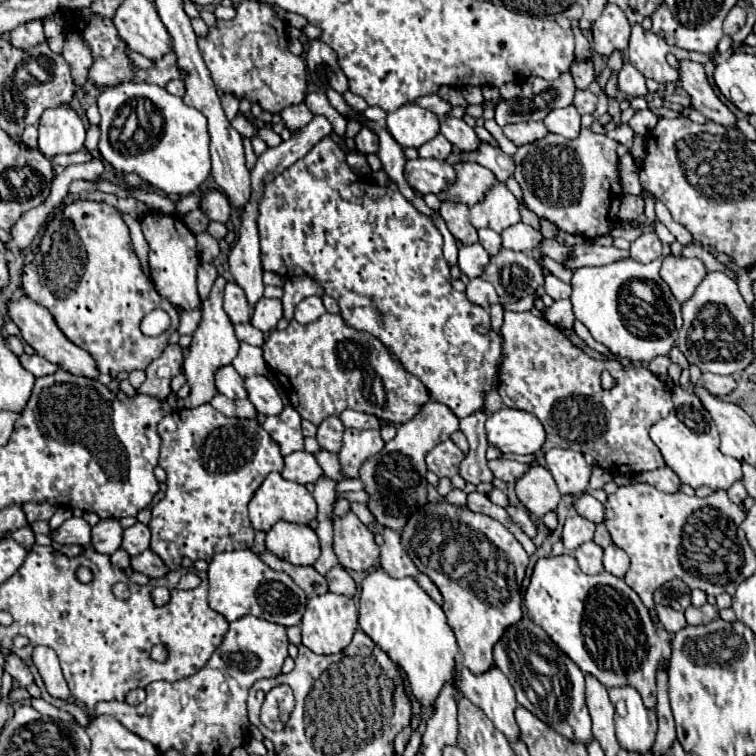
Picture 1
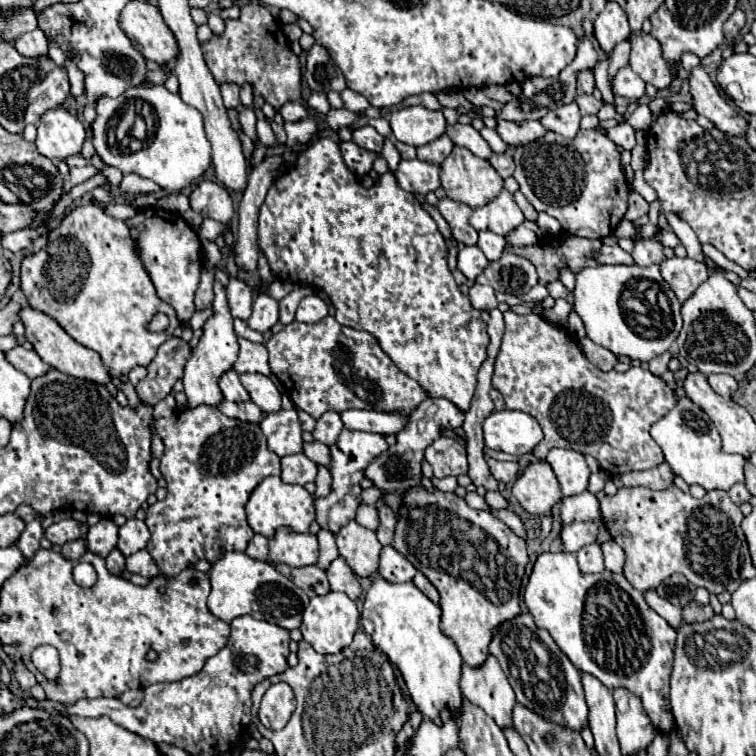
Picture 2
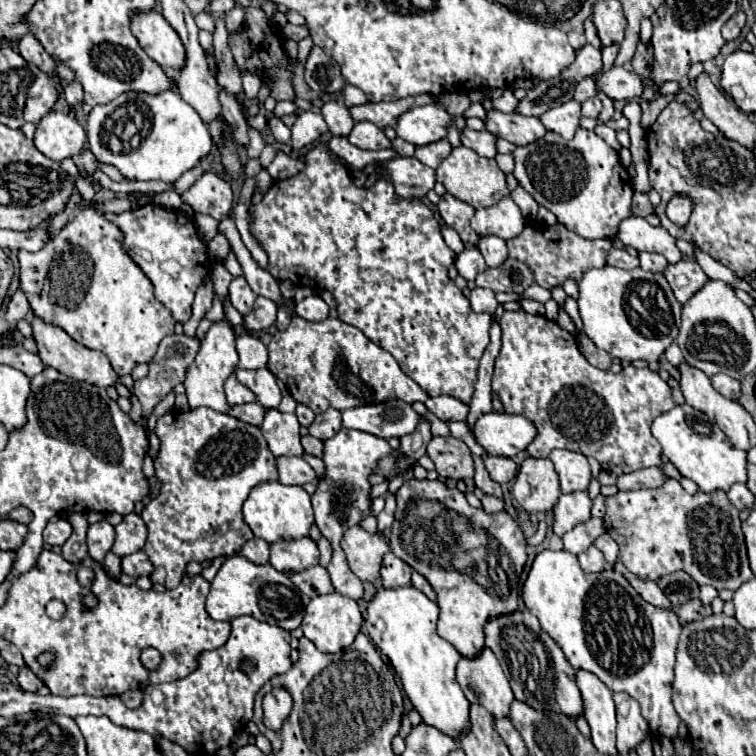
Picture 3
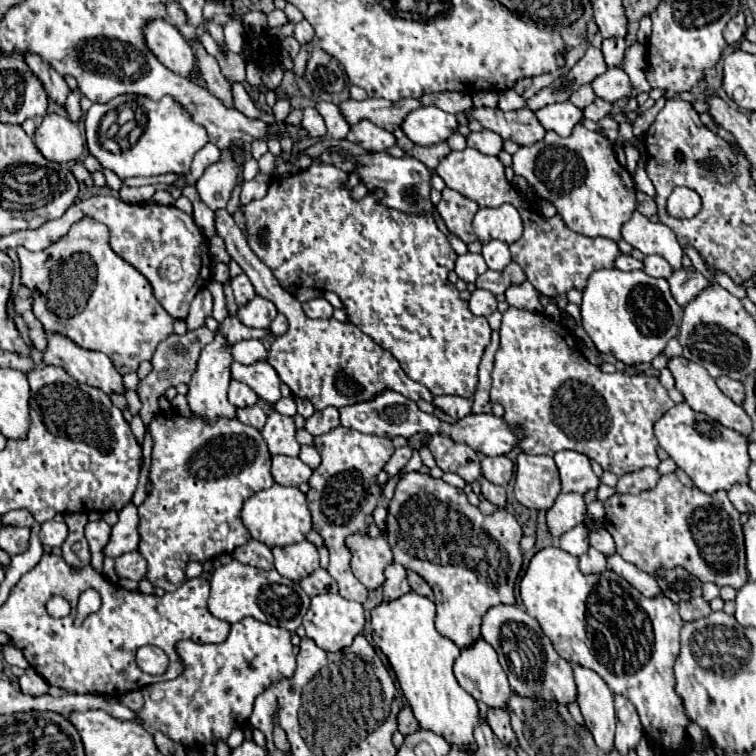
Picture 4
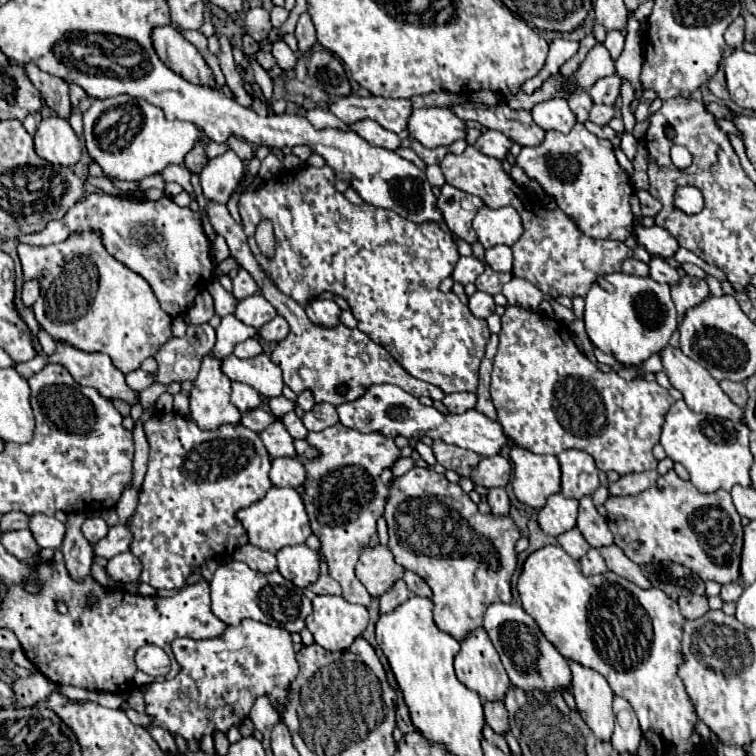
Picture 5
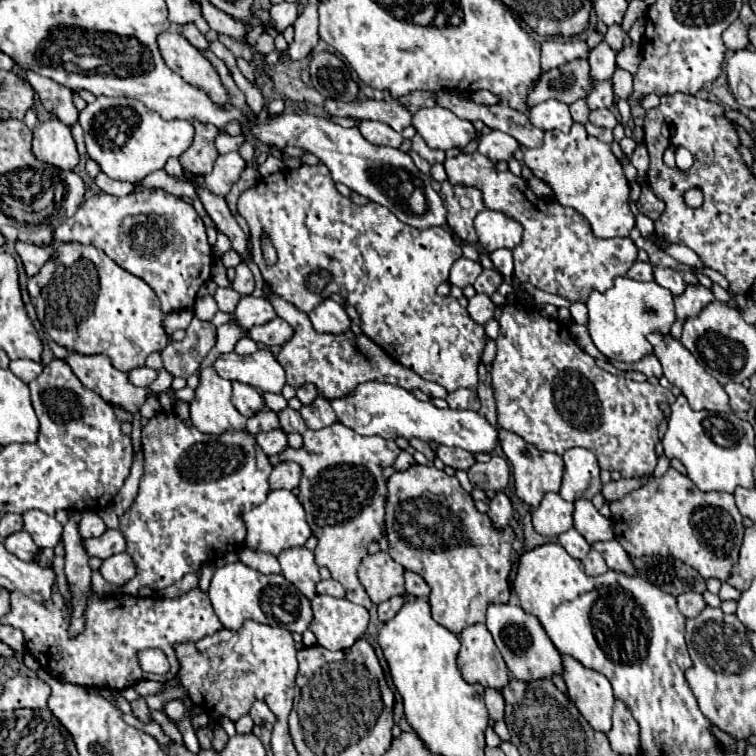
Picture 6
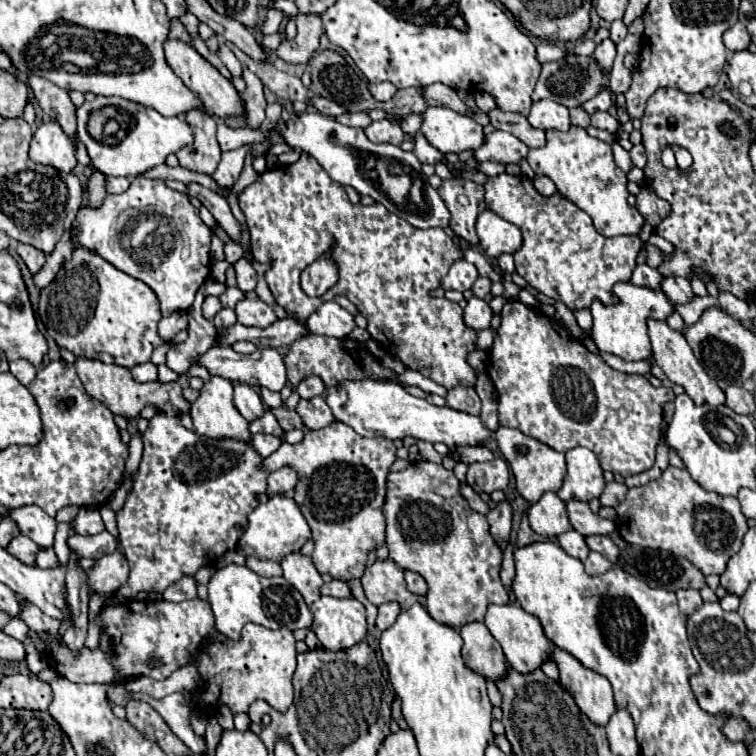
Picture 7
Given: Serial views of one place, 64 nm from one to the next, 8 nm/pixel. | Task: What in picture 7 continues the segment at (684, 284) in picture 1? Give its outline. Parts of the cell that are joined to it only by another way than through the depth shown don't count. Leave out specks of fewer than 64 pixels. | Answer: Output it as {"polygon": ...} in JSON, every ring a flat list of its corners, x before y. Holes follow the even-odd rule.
{"polygon":[[694,296,692,302,688,302,688,304,684,304,684,306,676,306,676,310,678,310,680,316,684,318,684,324,686,324,686,326,692,326,692,324,696,324,696,320,700,320,700,316,702,316,702,312,704,312,706,308,713,306,720,308,719,301,714,300,712,296,706,296,706,298]]}

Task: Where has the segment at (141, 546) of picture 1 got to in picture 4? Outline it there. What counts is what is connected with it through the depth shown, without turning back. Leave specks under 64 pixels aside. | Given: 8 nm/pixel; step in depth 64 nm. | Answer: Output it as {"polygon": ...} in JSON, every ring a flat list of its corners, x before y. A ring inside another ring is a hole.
{"polygon":[[132,502,124,504,118,512,118,524,112,526,112,534,108,544,104,546,104,556,118,558,126,552,132,552,138,548,140,534,138,534,138,512]]}

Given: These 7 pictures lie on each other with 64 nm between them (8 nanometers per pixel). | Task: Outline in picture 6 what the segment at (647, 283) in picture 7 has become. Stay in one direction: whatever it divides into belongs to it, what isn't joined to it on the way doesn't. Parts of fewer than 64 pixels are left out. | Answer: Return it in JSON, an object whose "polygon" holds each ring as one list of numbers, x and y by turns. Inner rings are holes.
{"polygon":[[634,262,630,272,628,272,628,278,632,280,642,280,642,282,648,282,652,280,652,266,648,262]]}

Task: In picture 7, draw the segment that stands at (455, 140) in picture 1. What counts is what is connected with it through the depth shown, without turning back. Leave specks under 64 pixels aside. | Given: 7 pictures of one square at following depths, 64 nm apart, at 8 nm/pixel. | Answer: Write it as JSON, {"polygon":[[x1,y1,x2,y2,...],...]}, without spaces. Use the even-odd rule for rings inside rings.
{"polygon":[[494,130,492,134,486,136,484,146,474,152,474,160,476,162,492,160,498,164,518,164,520,160,526,158,526,154,528,154,528,146,522,140,518,140,510,132]]}

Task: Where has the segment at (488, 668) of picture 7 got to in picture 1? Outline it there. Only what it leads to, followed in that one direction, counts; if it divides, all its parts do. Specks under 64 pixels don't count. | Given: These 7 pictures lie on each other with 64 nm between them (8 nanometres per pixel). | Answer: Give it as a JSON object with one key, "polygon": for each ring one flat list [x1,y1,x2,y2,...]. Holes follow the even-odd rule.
{"polygon":[[462,666,458,690,472,704,476,704,508,740,516,740,520,736,520,728,514,720,514,710,518,706,514,688,500,668,494,666,488,672,476,676,466,666]]}

